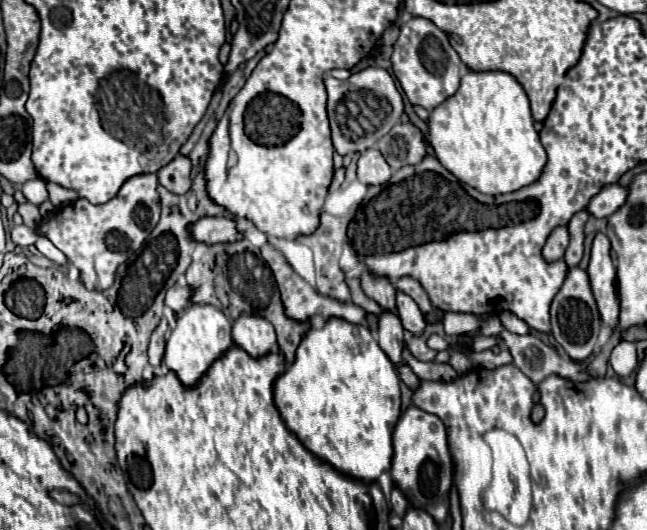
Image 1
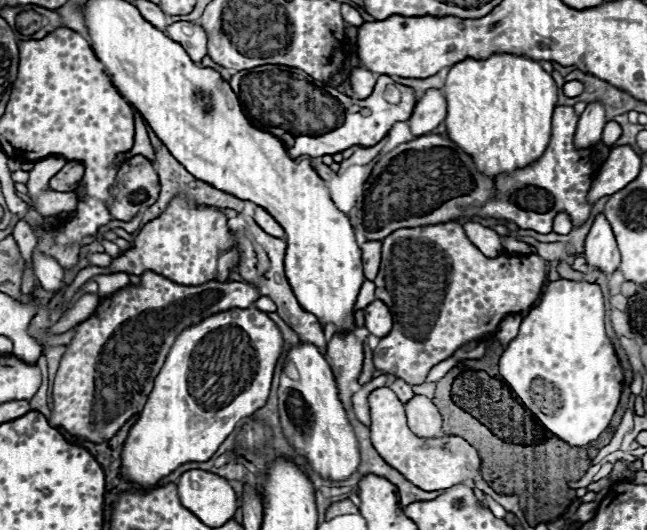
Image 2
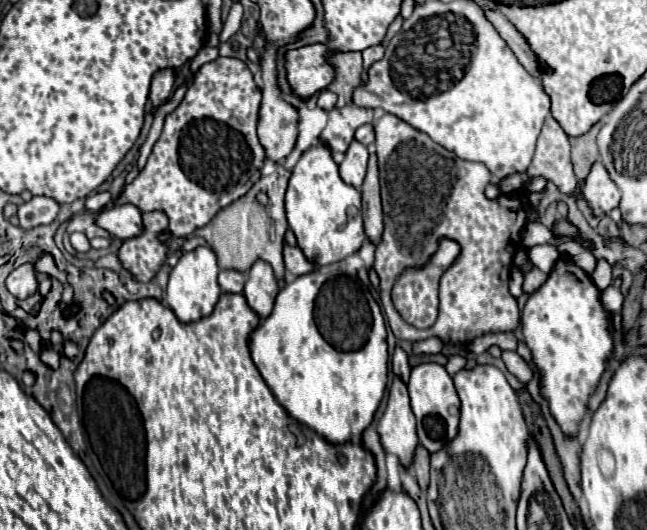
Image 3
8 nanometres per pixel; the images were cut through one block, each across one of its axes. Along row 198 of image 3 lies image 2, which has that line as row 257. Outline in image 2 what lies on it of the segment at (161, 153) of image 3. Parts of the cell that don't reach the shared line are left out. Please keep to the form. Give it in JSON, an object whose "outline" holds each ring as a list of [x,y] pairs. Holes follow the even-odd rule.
{"outline":[[[184,198],[172,200],[170,206],[156,220],[148,222],[140,230],[140,234],[134,238],[121,228],[113,231],[117,236],[129,241],[134,248],[114,258],[112,266],[108,268],[98,268],[98,266],[82,268],[76,274],[74,282],[67,286],[64,292],[63,302],[60,305],[62,310],[69,306],[67,302],[70,302],[76,290],[96,274],[110,274],[116,270],[116,272],[128,272],[128,274],[140,276],[142,272],[152,270],[156,274],[170,278],[172,282],[178,282],[184,286],[196,286],[208,280],[228,282],[228,276],[234,272],[234,266],[236,266],[238,252],[234,250],[234,238],[226,226],[224,214],[220,214],[216,208],[200,210],[192,202],[186,202]]]}

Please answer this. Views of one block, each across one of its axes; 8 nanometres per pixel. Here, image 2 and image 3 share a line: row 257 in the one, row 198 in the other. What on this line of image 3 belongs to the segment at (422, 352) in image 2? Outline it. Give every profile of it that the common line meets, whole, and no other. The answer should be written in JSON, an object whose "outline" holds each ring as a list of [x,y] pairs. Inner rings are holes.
{"outline":[[[384,114],[374,130],[384,206],[384,234],[376,246],[374,270],[380,276],[382,308],[394,336],[408,342],[436,336],[444,344],[466,344],[488,332],[516,330],[520,314],[508,292],[510,264],[522,242],[520,234],[528,216],[524,206],[528,202],[536,206],[542,194],[528,196],[520,192],[518,196],[488,200],[484,188],[492,176],[484,164],[460,160],[428,134],[392,114]],[[444,236],[460,242],[462,252],[440,280],[438,320],[434,326],[420,330],[402,320],[390,300],[390,290],[398,274],[404,268],[424,264]]]}

